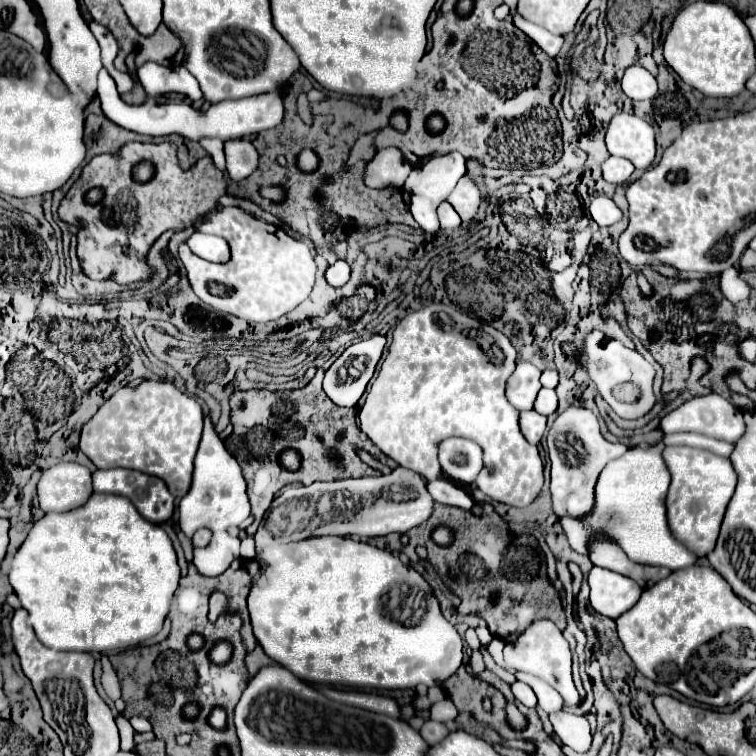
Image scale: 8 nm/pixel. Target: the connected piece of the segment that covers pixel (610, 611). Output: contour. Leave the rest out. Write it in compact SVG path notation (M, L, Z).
M593 567L589 571L589 587L591 587L591 605L597 613L617 619L621 613L629 611L641 595L641 587L615 571Z

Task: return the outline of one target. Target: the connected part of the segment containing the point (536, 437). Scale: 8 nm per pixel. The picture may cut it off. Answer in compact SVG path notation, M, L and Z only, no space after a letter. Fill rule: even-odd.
M521 411L521 433L531 445L537 445L545 433L547 417L539 415L537 411Z

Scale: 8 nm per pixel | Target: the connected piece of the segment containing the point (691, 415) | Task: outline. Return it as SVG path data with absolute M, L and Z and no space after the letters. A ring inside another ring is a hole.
M711 393L711 395L693 397L691 401L683 403L679 409L667 413L659 423L659 429L663 433L695 431L695 433L701 433L701 435L723 439L727 443L735 443L745 431L745 421L743 421L743 412L737 409L733 403L729 403L725 397L721 397L717 393Z

